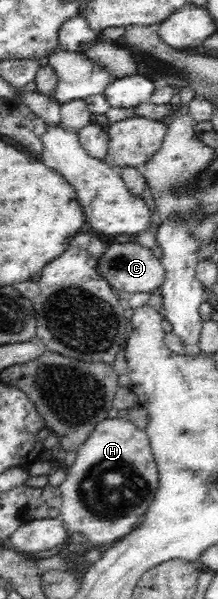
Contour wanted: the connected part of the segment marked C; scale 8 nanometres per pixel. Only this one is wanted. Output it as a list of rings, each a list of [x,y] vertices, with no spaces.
[[[109,242],[98,265],[98,275],[106,279],[115,292],[124,292],[126,295],[154,292],[167,278],[167,270],[162,260],[156,258],[150,248],[141,246],[137,242],[136,244],[134,242],[126,242],[126,244]]]

